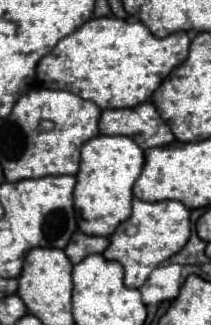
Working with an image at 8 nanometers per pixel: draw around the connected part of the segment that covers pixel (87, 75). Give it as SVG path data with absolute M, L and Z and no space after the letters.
M91 18L39 62L37 80L49 90L67 90L95 102L101 110L131 108L151 98L169 72L189 54L187 32L175 32L167 38L155 38L141 22L121 18Z

